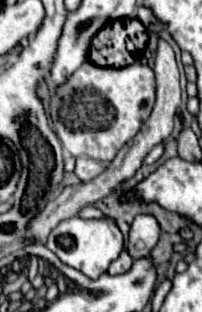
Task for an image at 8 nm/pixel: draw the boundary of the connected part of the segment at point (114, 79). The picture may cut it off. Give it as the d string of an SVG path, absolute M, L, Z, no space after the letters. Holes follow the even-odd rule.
M90 61L82 63L70 79L56 87L50 97L50 117L56 121L56 133L62 147L74 157L90 157L96 161L112 161L120 147L124 147L148 119L156 99L154 71L136 61L128 67L98 67ZM106 107L114 107L114 119L106 119Z

